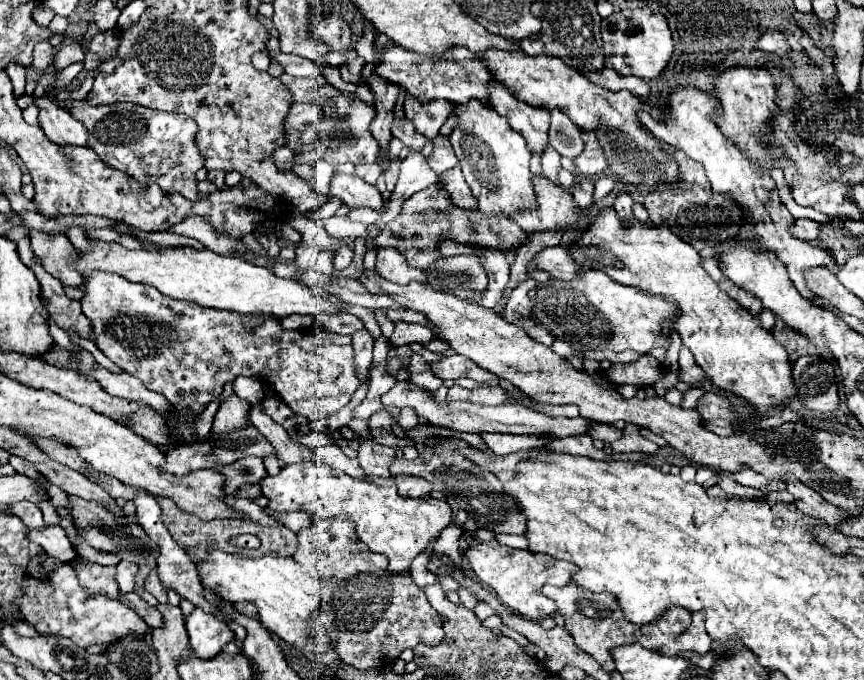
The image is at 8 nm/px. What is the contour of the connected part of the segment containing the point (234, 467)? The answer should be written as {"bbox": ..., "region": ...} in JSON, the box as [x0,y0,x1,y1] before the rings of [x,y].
{"bbox":[214,456,267,500],"region":[[[250,456],[250,458],[242,458],[238,462],[232,462],[228,466],[214,466],[214,470],[218,470],[220,474],[226,476],[226,494],[238,496],[238,498],[248,498],[248,500],[256,500],[258,496],[262,496],[262,492],[258,490],[258,483],[265,475],[267,475],[266,466],[262,458],[258,456]]]}

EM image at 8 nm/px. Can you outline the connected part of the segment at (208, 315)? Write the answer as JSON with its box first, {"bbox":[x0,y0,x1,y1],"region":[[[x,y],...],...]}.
{"bbox":[80,272,360,422],"region":[[[92,272],[80,286],[84,292],[80,304],[84,316],[92,322],[92,332],[96,336],[98,348],[128,374],[142,380],[148,390],[154,390],[168,398],[176,408],[192,408],[202,412],[214,396],[222,392],[226,382],[236,376],[260,374],[276,390],[276,394],[296,412],[306,416],[310,422],[330,418],[334,412],[344,408],[360,380],[354,364],[352,338],[320,330],[314,334],[304,334],[300,330],[284,330],[278,320],[260,318],[258,314],[240,316],[226,310],[194,306],[194,302],[182,302],[160,294],[146,284],[126,282],[126,278],[110,272]]]}

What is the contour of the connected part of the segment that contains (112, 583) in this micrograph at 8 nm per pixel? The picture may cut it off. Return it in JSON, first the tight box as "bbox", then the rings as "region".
{"bbox":[74,556,118,598],"region":[[[78,556],[78,560],[74,562],[74,570],[80,586],[86,588],[90,594],[102,592],[110,598],[118,598],[118,584],[114,578],[116,566],[100,566],[96,562]]]}

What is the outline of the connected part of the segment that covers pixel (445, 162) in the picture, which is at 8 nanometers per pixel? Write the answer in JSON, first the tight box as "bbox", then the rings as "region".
{"bbox":[426,134,458,172],"region":[[[438,134],[436,138],[432,138],[430,140],[432,142],[432,154],[426,158],[428,160],[428,164],[430,164],[430,168],[434,170],[434,172],[444,172],[444,170],[450,170],[450,168],[454,168],[456,164],[458,164],[458,160],[456,160],[456,154],[454,154],[454,150],[452,150],[452,146],[450,146],[450,140],[444,136],[444,134]]]}

